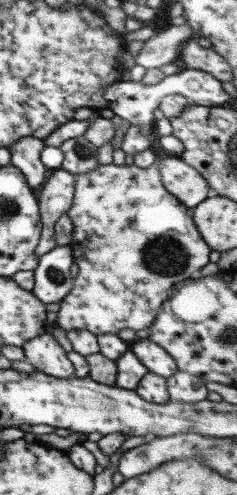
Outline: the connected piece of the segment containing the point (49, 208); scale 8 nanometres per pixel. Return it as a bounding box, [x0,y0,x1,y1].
[35,169,75,257]

